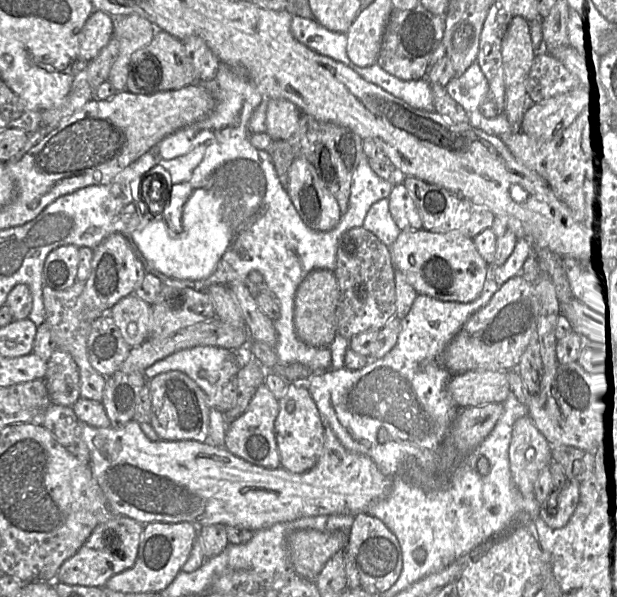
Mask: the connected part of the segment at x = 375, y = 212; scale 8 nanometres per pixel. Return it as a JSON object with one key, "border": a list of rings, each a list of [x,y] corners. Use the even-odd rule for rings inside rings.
{"border":[[[389,199],[374,203],[367,212],[363,228],[373,233],[383,244],[390,247],[401,233],[389,211]]]}

